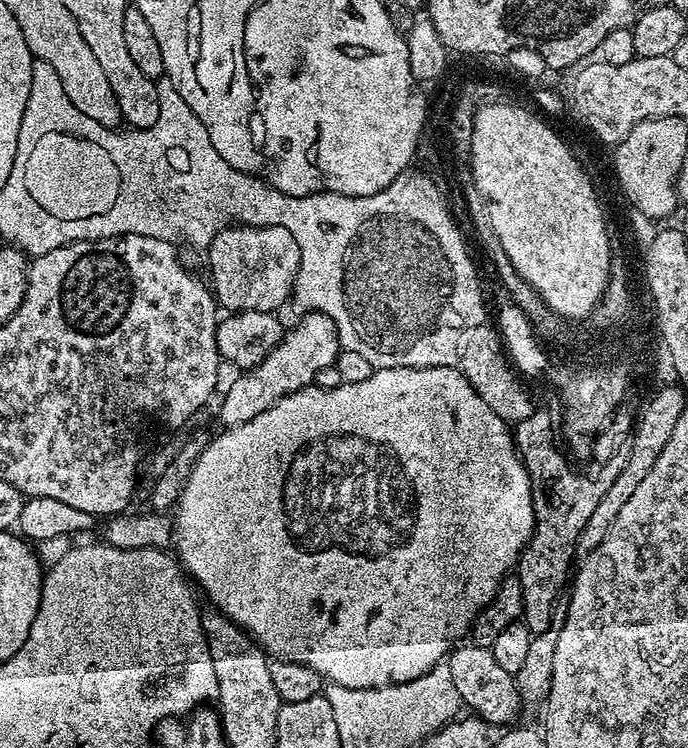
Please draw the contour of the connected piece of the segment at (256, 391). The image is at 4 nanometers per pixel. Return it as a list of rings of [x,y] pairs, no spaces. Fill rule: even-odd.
[[[319,310],[306,313],[293,328],[289,327],[285,331],[278,346],[274,346],[274,350],[266,354],[261,364],[241,371],[240,377],[229,386],[228,393],[220,404],[221,425],[235,426],[250,422],[250,418],[262,414],[284,396],[309,387],[318,370],[335,365],[336,355],[340,350],[340,333],[337,332],[334,321]]]

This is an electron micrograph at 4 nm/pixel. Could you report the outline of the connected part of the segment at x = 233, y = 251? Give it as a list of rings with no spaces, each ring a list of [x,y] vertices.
[[[237,223],[235,226],[226,226],[207,245],[208,262],[212,266],[212,280],[210,287],[214,293],[214,299],[221,309],[229,313],[249,312],[276,312],[288,300],[292,287],[298,284],[300,275],[300,251],[298,242],[290,230],[282,226],[262,226],[257,228],[254,224]]]

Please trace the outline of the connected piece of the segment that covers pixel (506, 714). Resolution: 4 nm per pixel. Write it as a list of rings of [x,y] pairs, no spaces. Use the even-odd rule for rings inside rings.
[[[468,642],[463,646],[453,647],[446,663],[450,670],[450,678],[454,678],[454,686],[458,686],[460,703],[465,709],[471,710],[489,726],[512,726],[519,721],[516,719],[520,716],[520,708],[522,709],[520,687],[516,685],[513,673],[498,666],[491,648],[479,648]]]

